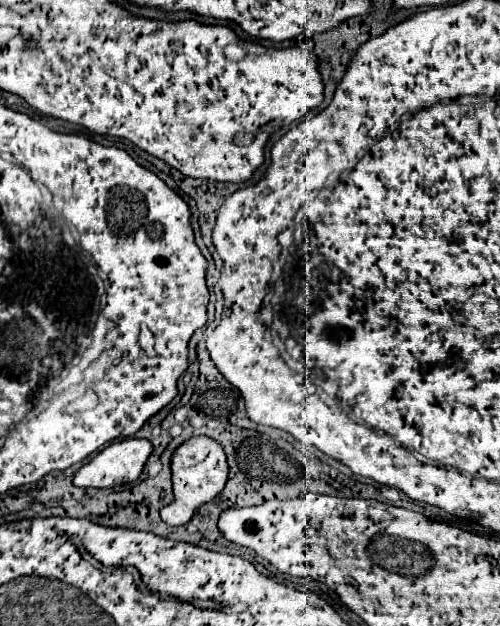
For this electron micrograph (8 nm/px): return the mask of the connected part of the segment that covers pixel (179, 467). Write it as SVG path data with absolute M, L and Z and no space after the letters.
M193 436L185 440L171 458L171 480L173 480L175 502L161 510L161 520L167 522L169 526L187 524L195 508L213 500L225 488L227 476L229 476L227 456L223 452L223 446L217 440L209 436Z

